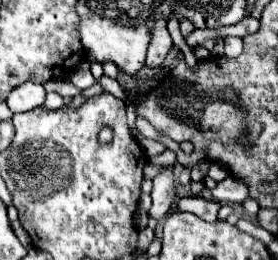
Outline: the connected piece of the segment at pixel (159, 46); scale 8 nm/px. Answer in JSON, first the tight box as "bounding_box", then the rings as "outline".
{"bounding_box":[147,19,173,67],"outline":[[[159,19],[151,31],[151,43],[147,49],[147,67],[159,67],[171,49],[173,49],[173,41],[167,31],[167,23]]]}

